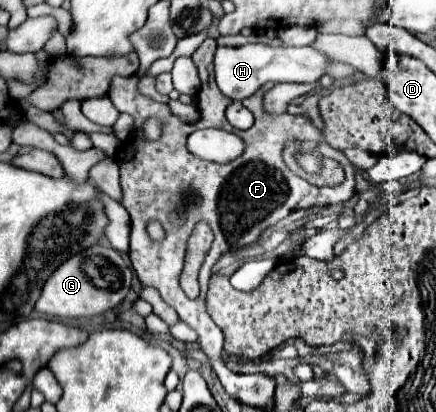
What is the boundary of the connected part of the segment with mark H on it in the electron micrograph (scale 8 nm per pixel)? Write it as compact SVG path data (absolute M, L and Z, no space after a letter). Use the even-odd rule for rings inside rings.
M248 43L240 47L218 47L214 57L214 73L220 91L232 101L242 101L258 91L264 83L312 83L318 81L332 59L314 47L272 47L264 43Z

